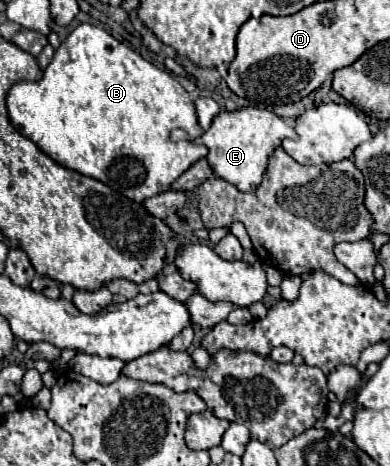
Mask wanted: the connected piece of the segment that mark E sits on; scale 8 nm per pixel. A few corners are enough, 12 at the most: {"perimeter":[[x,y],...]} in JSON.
{"perimeter":[[258,107],[220,111],[192,141],[240,191],[262,181],[270,153],[296,133]]}

